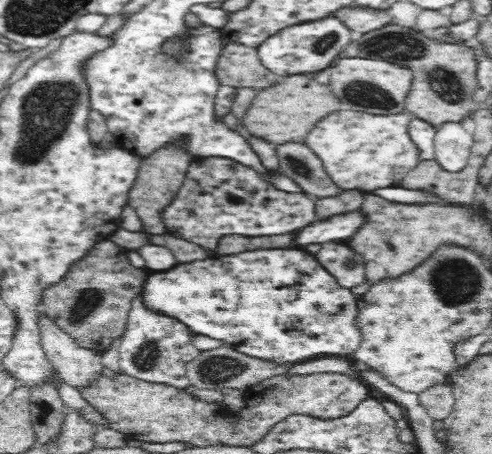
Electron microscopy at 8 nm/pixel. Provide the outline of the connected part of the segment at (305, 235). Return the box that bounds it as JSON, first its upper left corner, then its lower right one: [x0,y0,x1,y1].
[294,210,364,248]

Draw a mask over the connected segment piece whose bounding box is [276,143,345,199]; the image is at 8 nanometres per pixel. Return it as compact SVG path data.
M278 144L276 156L278 156L278 167L281 171L293 181L296 181L307 196L313 199L321 199L334 198L334 196L344 194L344 188L336 185L336 181L326 173L324 161L306 144Z

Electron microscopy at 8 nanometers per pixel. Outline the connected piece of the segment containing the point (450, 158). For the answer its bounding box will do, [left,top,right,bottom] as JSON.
[433,123,473,171]

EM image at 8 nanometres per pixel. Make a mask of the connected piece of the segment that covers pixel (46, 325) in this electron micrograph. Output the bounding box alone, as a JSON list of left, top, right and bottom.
[37,314,104,387]

